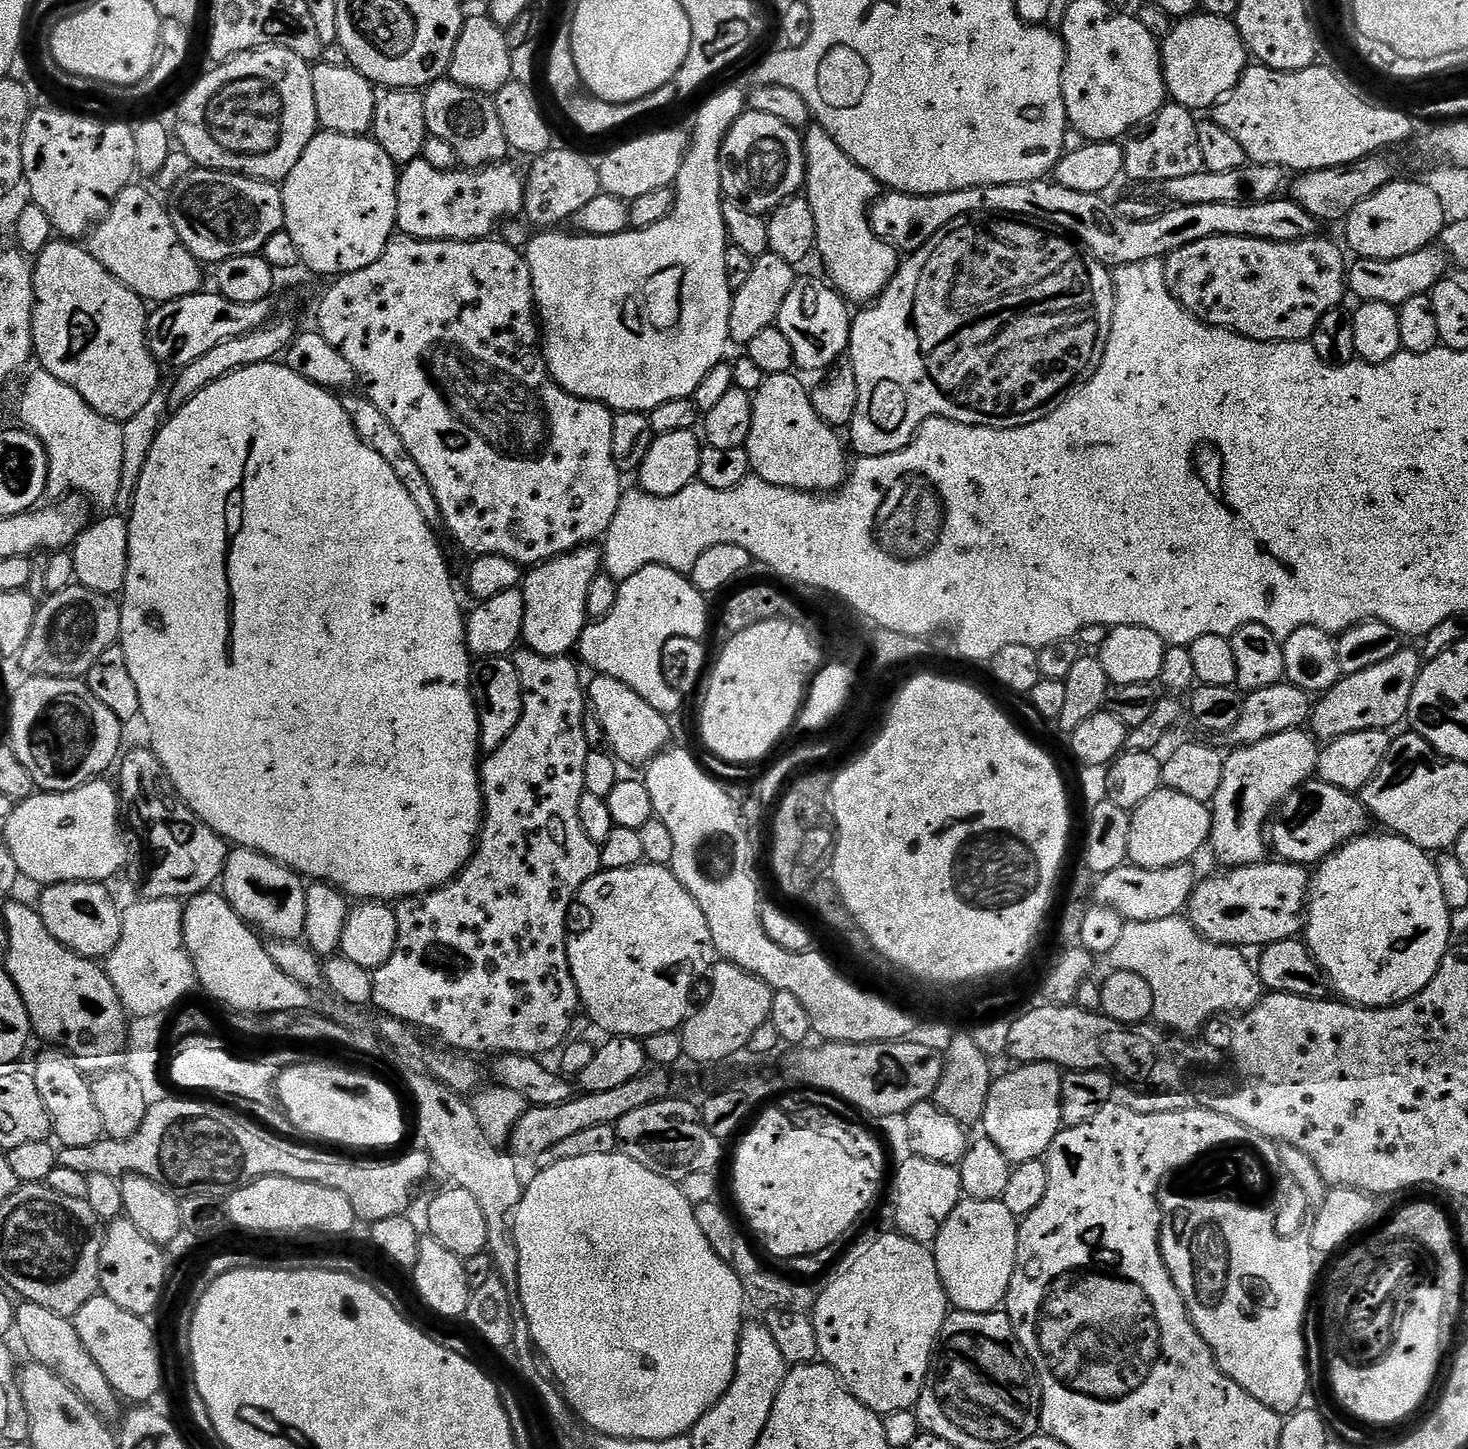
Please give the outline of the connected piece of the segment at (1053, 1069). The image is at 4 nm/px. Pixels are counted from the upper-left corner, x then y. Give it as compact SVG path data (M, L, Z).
M1021 1064L1013 1069L993 1079L982 1129L983 1135L998 1148L1009 1165L1015 1166L1041 1159L1062 1131L1062 1072L1054 1064Z

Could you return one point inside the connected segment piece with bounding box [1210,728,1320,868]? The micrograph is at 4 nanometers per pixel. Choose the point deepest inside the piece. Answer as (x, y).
(1256, 779)

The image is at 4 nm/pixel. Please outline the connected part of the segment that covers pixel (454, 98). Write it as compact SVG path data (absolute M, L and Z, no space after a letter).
M441 78L429 84L423 89L424 105L426 106L426 126L429 137L441 140L444 144L452 147L452 152L461 160L463 167L468 170L486 168L490 164L501 163L504 155L509 155L510 149L506 142L506 134L502 130L502 122L498 122L498 110L496 101L491 95L475 92L466 86L460 86L458 82L447 78Z

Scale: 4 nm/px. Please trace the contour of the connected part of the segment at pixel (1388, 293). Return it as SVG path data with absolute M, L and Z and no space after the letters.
M1429 246L1418 250L1414 254L1406 254L1402 258L1393 260L1366 260L1355 261L1357 264L1347 269L1346 284L1357 296L1357 301L1386 302L1393 306L1405 304L1410 298L1431 293L1434 285L1445 279L1450 261L1439 247Z

